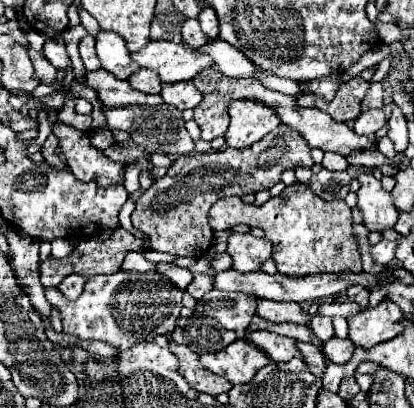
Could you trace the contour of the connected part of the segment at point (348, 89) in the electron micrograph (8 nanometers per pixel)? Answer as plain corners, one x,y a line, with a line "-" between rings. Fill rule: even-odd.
356,76
336,92
336,98
332,102
326,102
316,94
302,94
298,96
298,106
314,106
329,113
337,122
348,122
360,114
360,102
366,96
368,88
370,82

